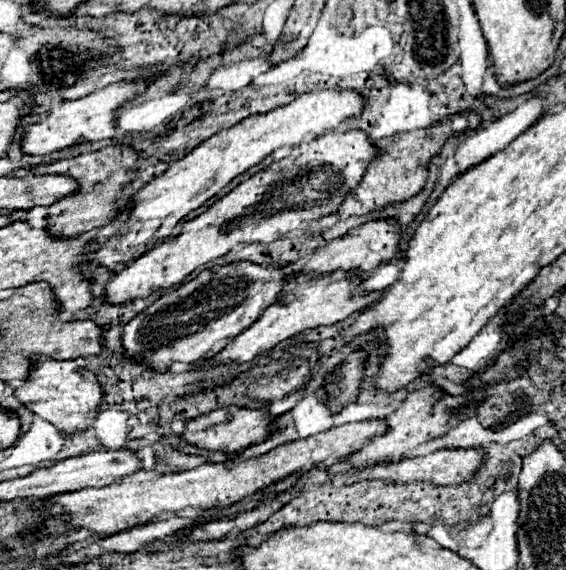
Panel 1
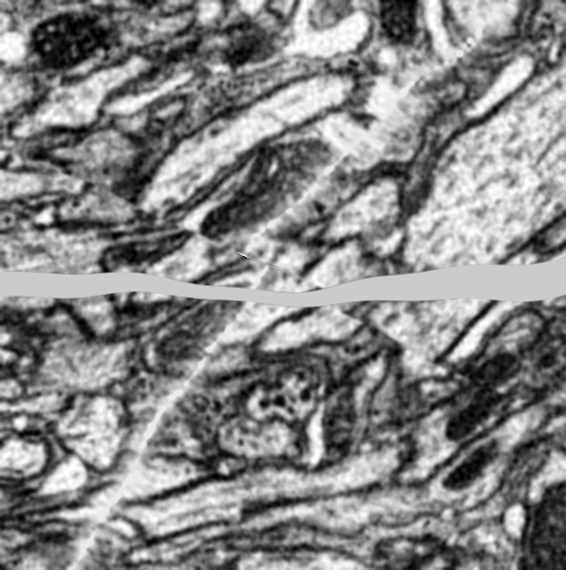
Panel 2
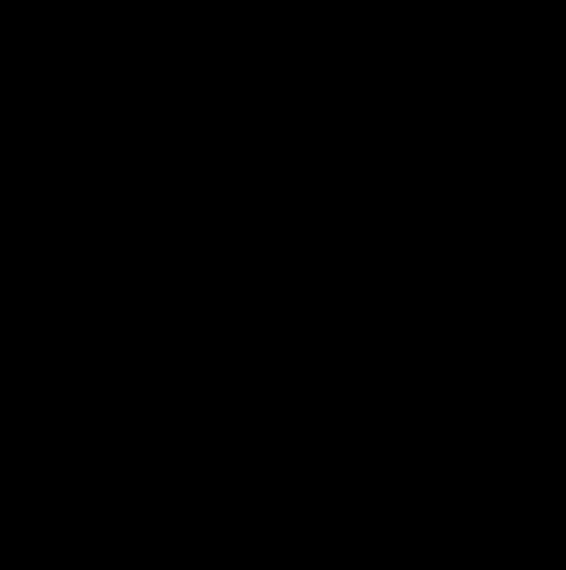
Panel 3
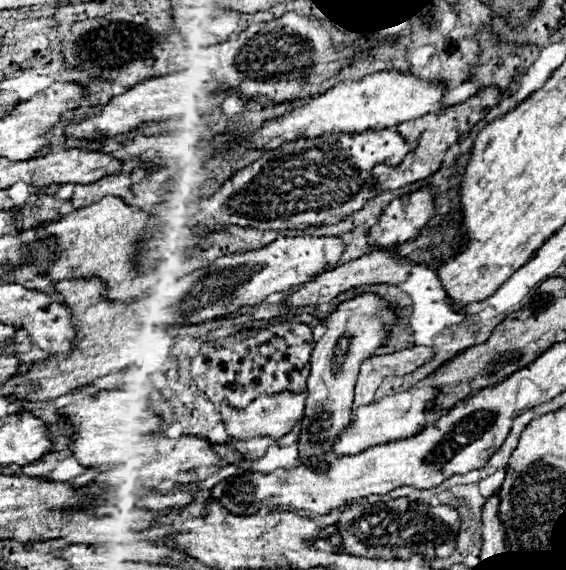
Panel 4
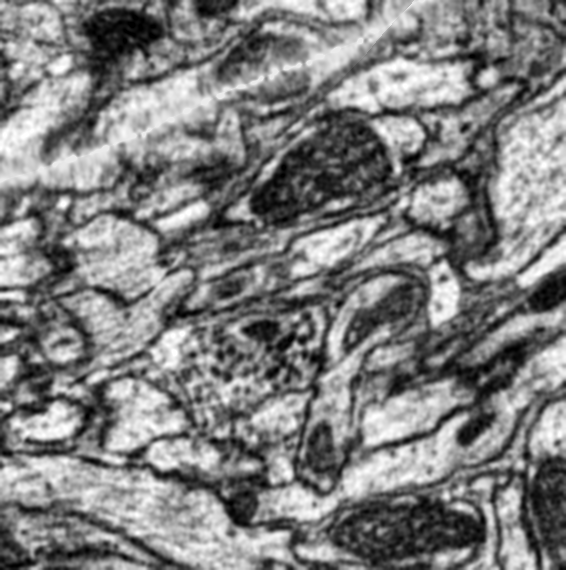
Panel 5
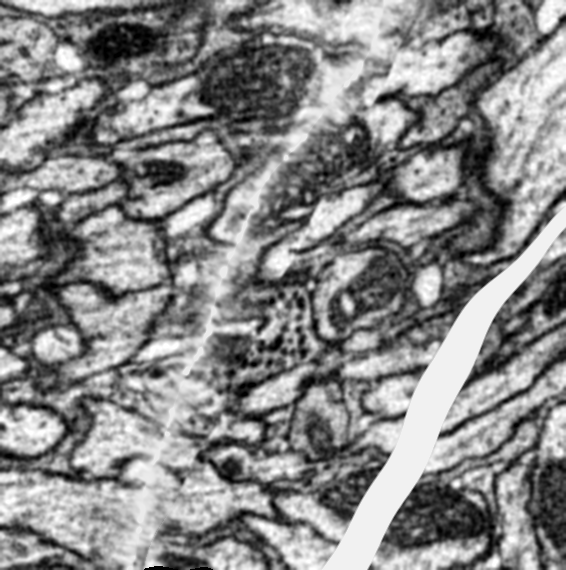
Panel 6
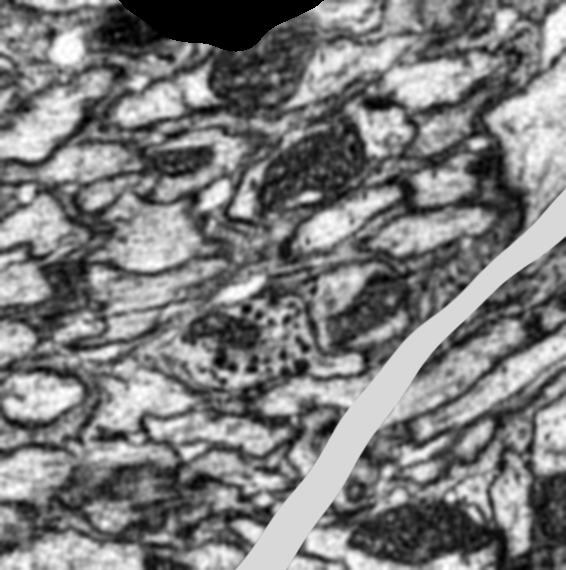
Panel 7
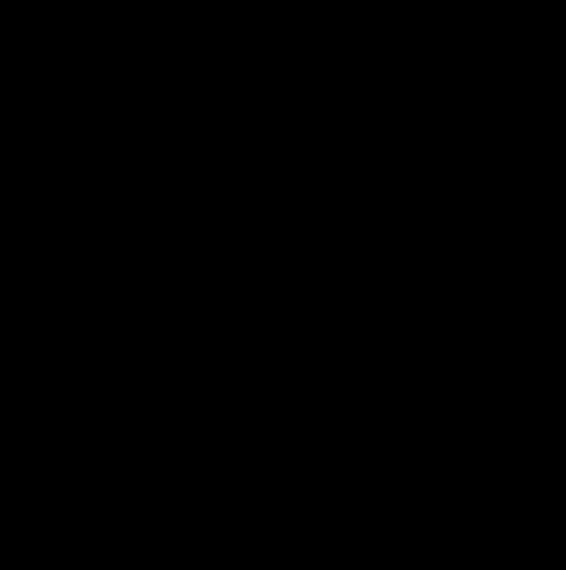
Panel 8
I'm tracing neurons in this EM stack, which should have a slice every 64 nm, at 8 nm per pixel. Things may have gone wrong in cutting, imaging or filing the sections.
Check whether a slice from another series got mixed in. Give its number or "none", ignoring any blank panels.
none

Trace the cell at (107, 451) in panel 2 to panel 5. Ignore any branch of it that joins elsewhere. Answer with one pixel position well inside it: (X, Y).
(138, 412)

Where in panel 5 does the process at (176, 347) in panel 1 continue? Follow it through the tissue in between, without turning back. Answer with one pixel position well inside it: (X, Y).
(327, 250)

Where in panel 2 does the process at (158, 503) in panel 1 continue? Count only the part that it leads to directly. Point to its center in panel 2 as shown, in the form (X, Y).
(220, 500)

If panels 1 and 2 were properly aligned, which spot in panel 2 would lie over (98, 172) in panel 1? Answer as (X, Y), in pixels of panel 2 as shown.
(78, 163)

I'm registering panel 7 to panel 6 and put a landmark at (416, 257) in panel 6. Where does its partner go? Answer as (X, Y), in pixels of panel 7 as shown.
(413, 276)

